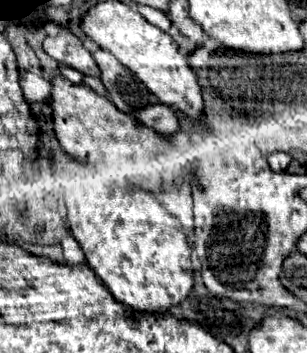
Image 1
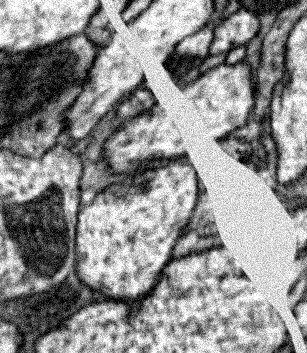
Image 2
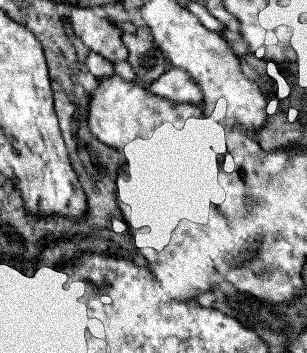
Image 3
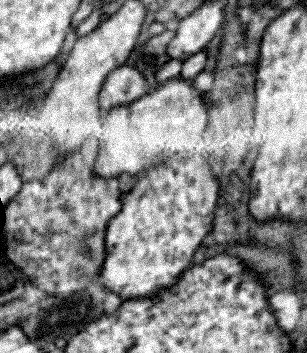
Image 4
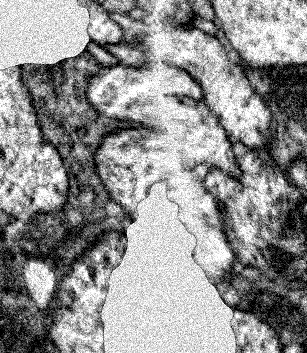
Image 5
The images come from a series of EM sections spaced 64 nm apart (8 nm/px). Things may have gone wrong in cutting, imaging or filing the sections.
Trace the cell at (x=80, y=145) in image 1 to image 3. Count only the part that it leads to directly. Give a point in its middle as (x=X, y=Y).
(x=117, y=115)

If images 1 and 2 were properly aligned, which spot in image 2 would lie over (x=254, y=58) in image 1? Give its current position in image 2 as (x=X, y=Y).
(x=33, y=49)

